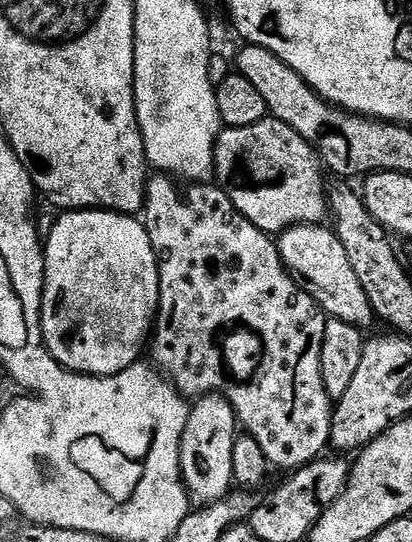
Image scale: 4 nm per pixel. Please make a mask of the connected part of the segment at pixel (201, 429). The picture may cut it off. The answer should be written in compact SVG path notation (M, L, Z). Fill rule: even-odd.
M211 394L197 397L193 401L188 426L184 426L180 442L182 481L186 484L191 505L203 506L223 501L231 491L234 484L232 446L238 427L238 417L223 396Z

